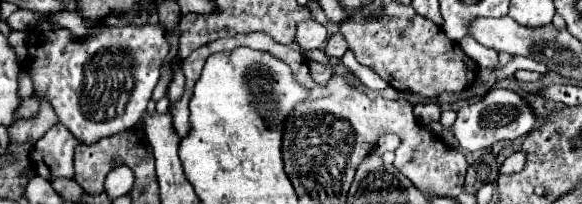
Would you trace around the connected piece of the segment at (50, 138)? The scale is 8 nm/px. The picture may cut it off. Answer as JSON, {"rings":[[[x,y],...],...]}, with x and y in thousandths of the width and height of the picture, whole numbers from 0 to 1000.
{"rings":[[[95,603],[57,721],[57,760],[74,770],[74,799],[84,819],[88,868],[125,868],[125,730],[136,681],[108,623],[108,603]]]}

